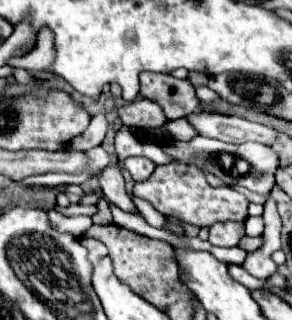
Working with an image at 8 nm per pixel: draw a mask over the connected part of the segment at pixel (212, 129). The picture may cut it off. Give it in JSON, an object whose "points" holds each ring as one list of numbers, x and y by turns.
{"points":[[198,111,198,113,190,113,186,115,186,121,204,137,214,137,226,143,244,143,244,141,256,141,256,143,264,143,270,145,276,137,276,131,260,125,260,123,252,123,248,119,242,117,230,117,230,115,222,115,222,113,212,113,212,111]]}

